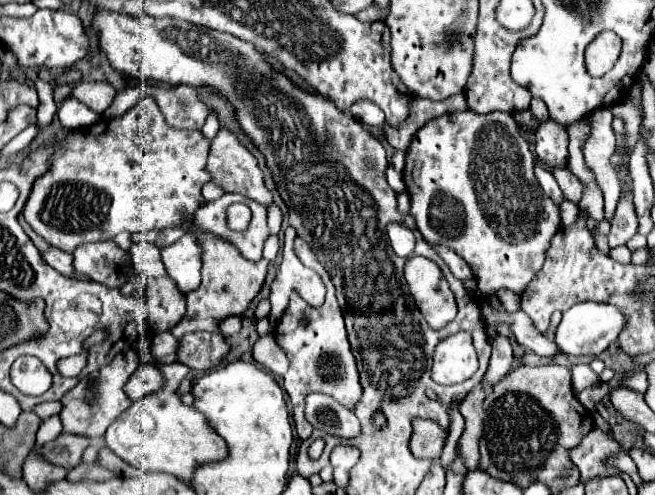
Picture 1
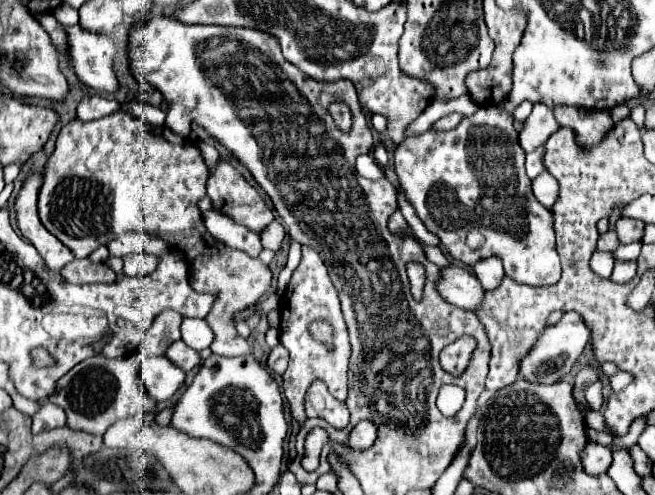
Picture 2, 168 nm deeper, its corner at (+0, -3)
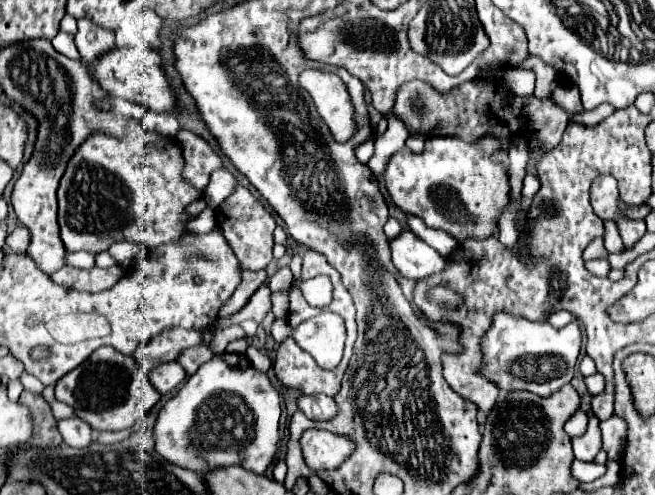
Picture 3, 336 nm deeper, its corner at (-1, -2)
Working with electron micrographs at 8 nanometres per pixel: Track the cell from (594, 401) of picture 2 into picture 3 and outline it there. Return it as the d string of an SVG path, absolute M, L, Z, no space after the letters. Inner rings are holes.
M590 417L588 421L588 431L582 437L572 439L574 455L580 461L594 461L598 451L602 449L602 435L600 435L600 421L596 417Z

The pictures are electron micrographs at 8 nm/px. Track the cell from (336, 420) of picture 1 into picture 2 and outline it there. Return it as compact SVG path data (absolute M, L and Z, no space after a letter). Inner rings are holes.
M315 382L309 388L309 394L305 396L305 412L307 418L325 418L335 428L345 428L349 424L347 406L337 402L337 398L333 398L321 382Z

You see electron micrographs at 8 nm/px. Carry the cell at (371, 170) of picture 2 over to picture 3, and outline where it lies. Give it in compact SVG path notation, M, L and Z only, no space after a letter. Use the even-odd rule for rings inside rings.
M372 139L356 147L356 157L358 157L360 163L368 163L372 155L374 155L374 141Z

